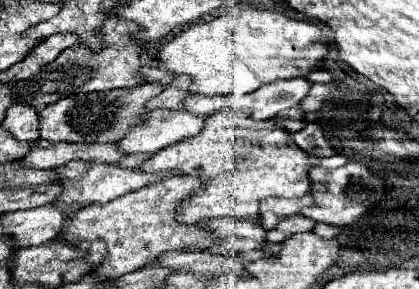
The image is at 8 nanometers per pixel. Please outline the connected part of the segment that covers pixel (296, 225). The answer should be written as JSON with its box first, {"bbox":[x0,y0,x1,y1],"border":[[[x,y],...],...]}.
{"bbox":[274,215,316,237],"border":[[[292,215],[292,217],[282,219],[274,229],[280,231],[280,233],[284,233],[284,237],[290,237],[290,235],[294,235],[294,233],[312,231],[314,225],[316,225],[316,223],[314,223],[312,219],[306,219],[306,217],[302,217],[302,215]]]}

